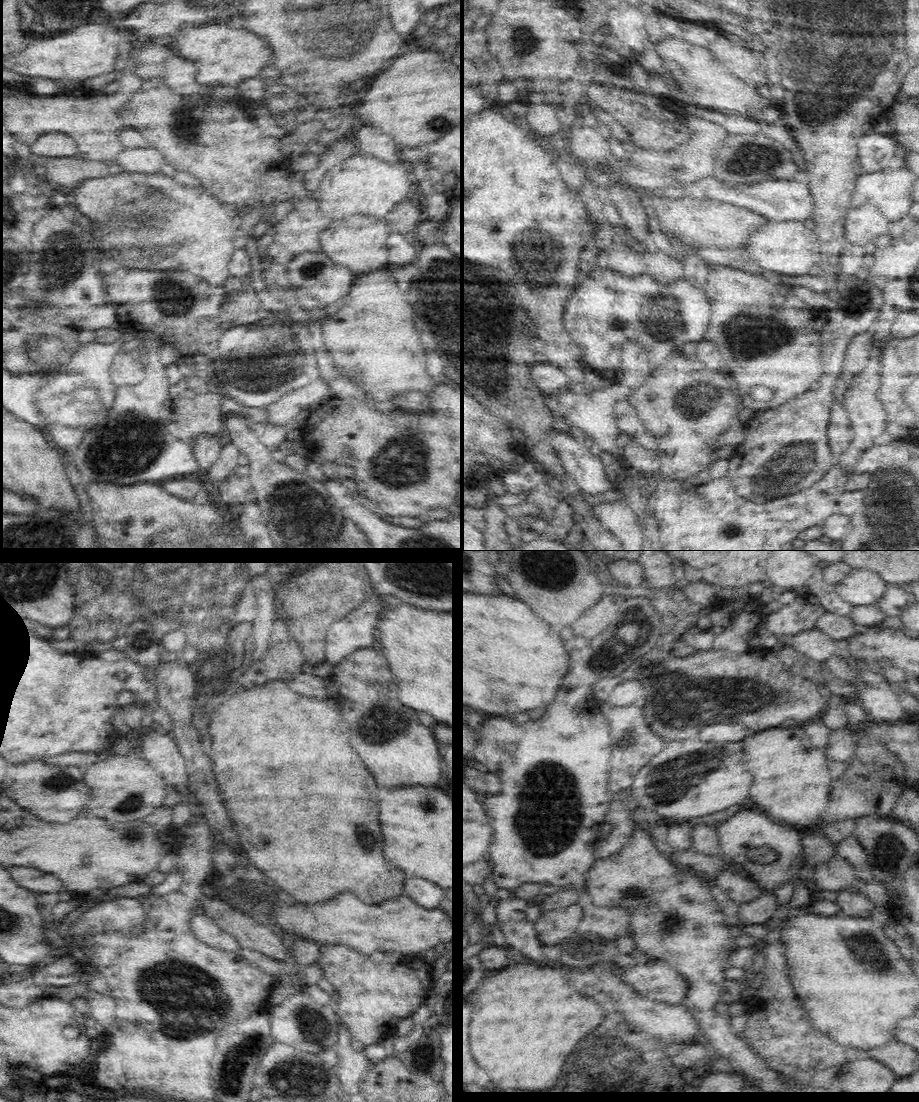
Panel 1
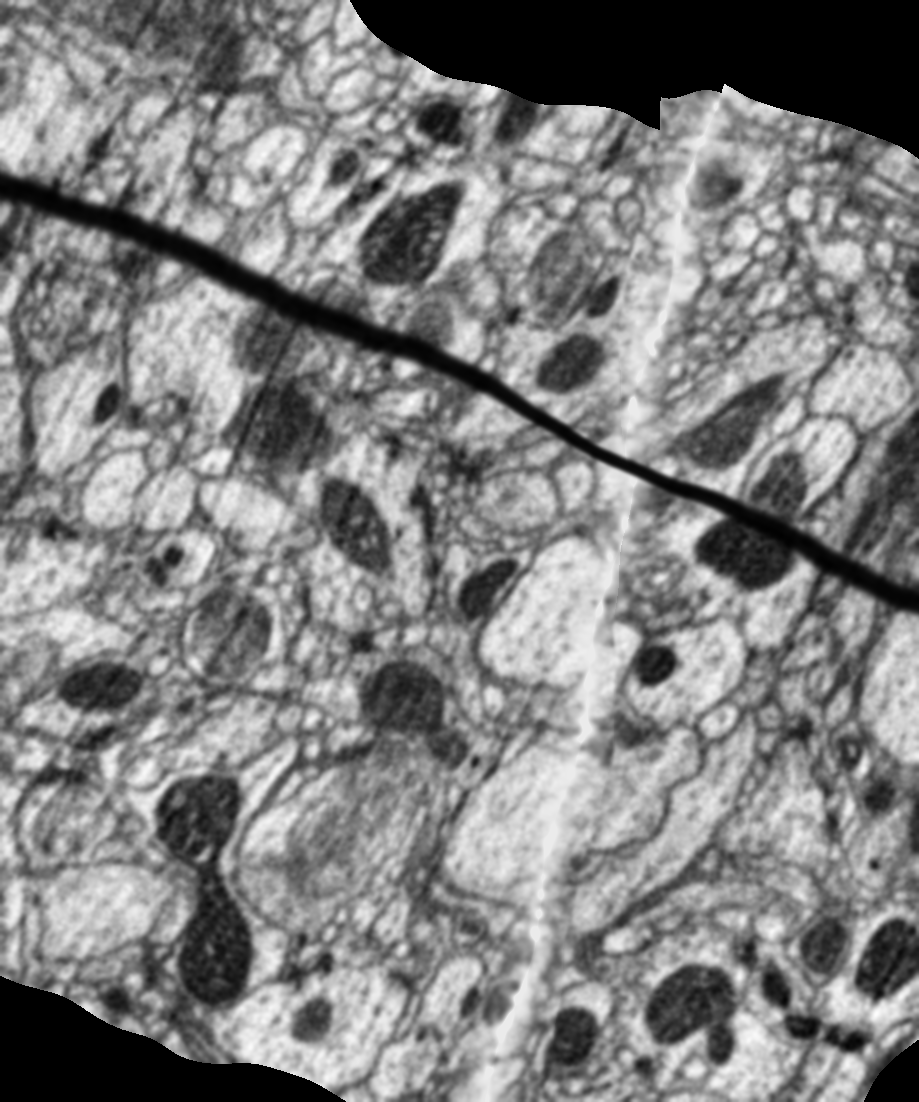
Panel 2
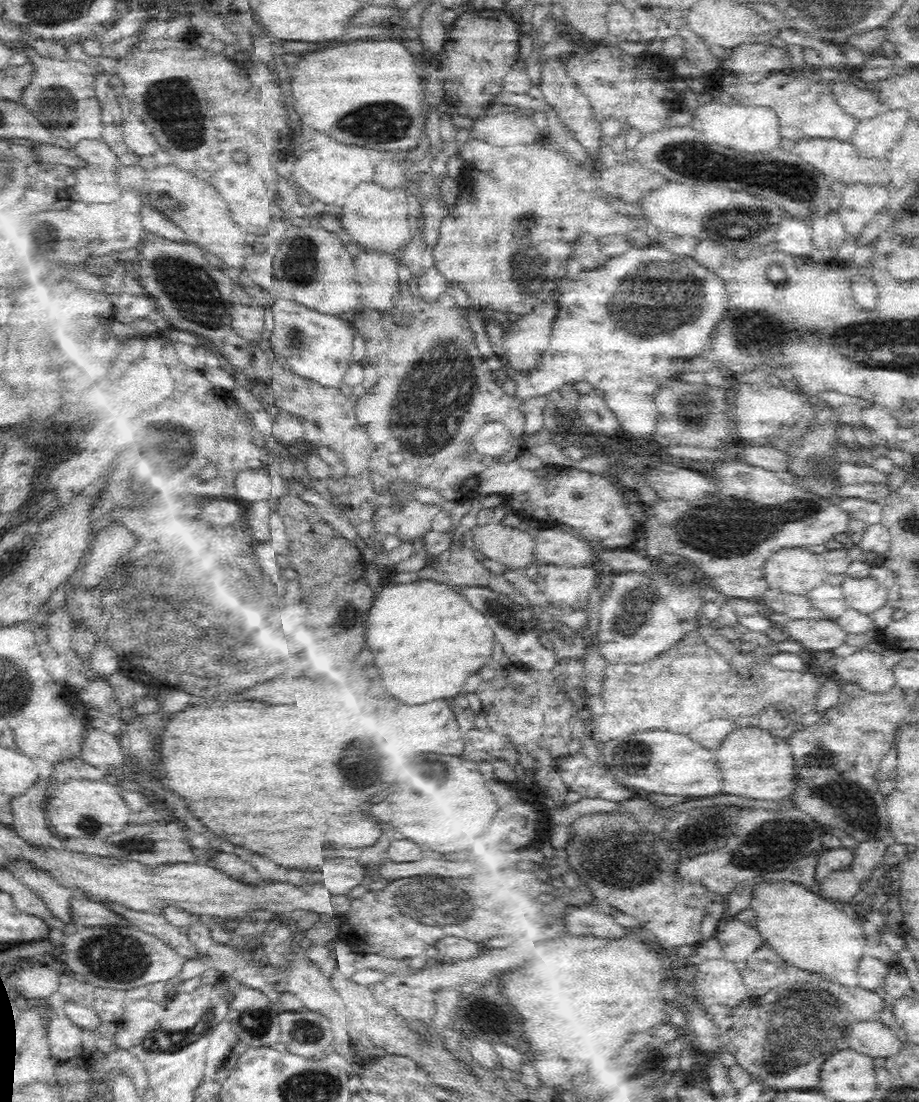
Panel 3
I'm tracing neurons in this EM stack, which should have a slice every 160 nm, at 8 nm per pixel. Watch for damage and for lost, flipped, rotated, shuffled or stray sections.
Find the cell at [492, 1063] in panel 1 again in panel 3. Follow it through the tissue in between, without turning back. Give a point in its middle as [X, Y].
[581, 996]

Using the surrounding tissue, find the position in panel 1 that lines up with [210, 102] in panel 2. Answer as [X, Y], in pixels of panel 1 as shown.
[780, 118]

